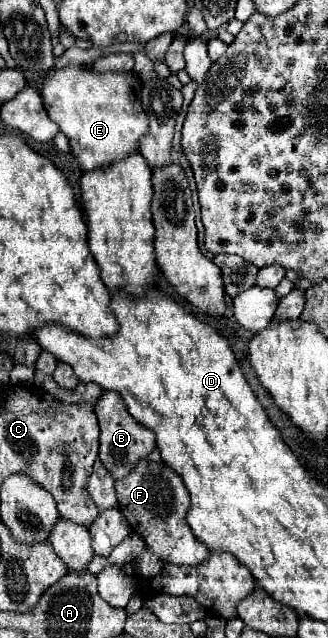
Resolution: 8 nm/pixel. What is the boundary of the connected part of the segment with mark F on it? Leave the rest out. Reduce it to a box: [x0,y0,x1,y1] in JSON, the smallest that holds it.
[115,461,209,565]

